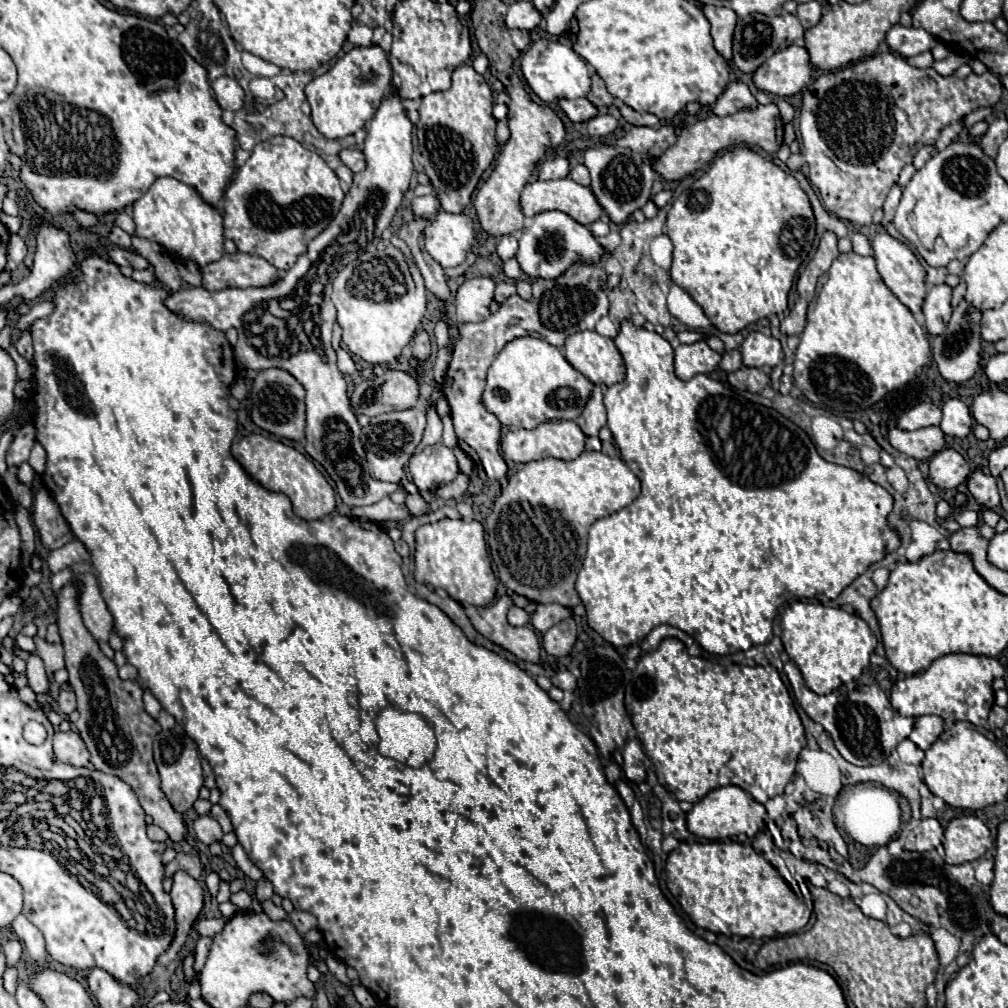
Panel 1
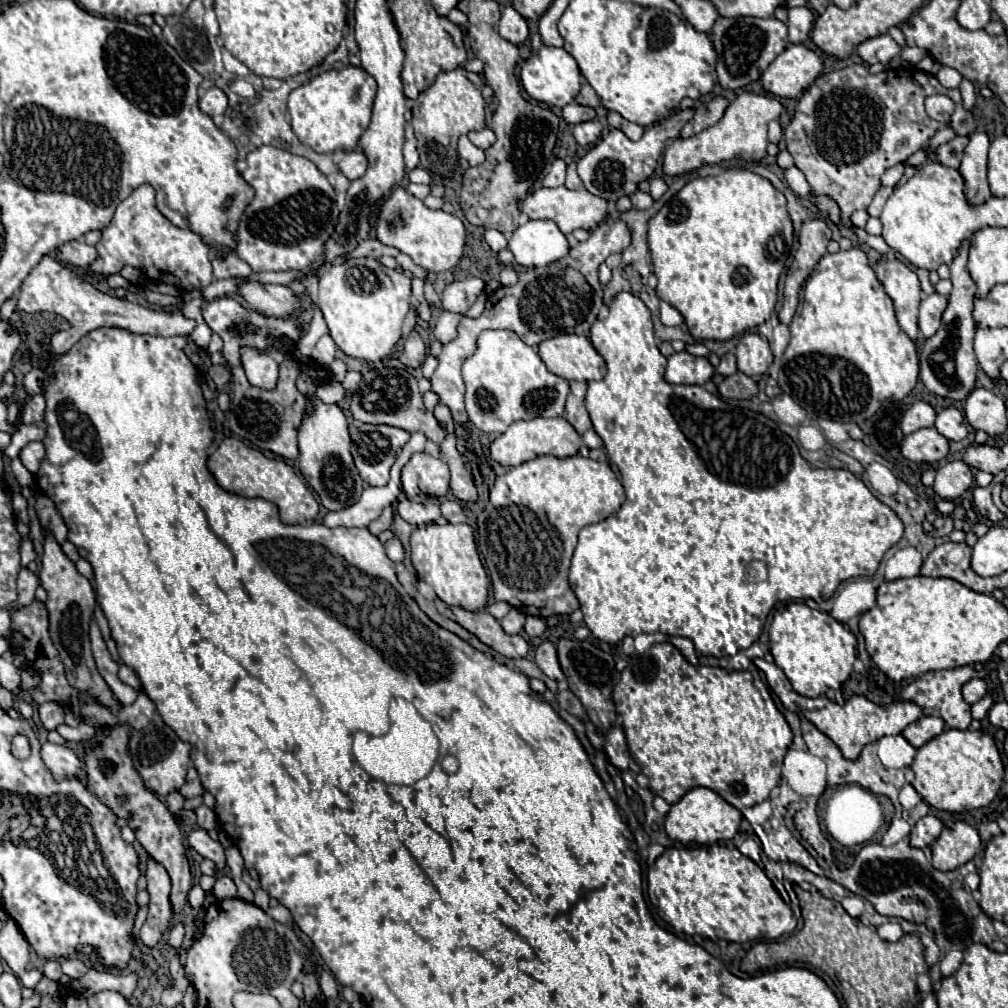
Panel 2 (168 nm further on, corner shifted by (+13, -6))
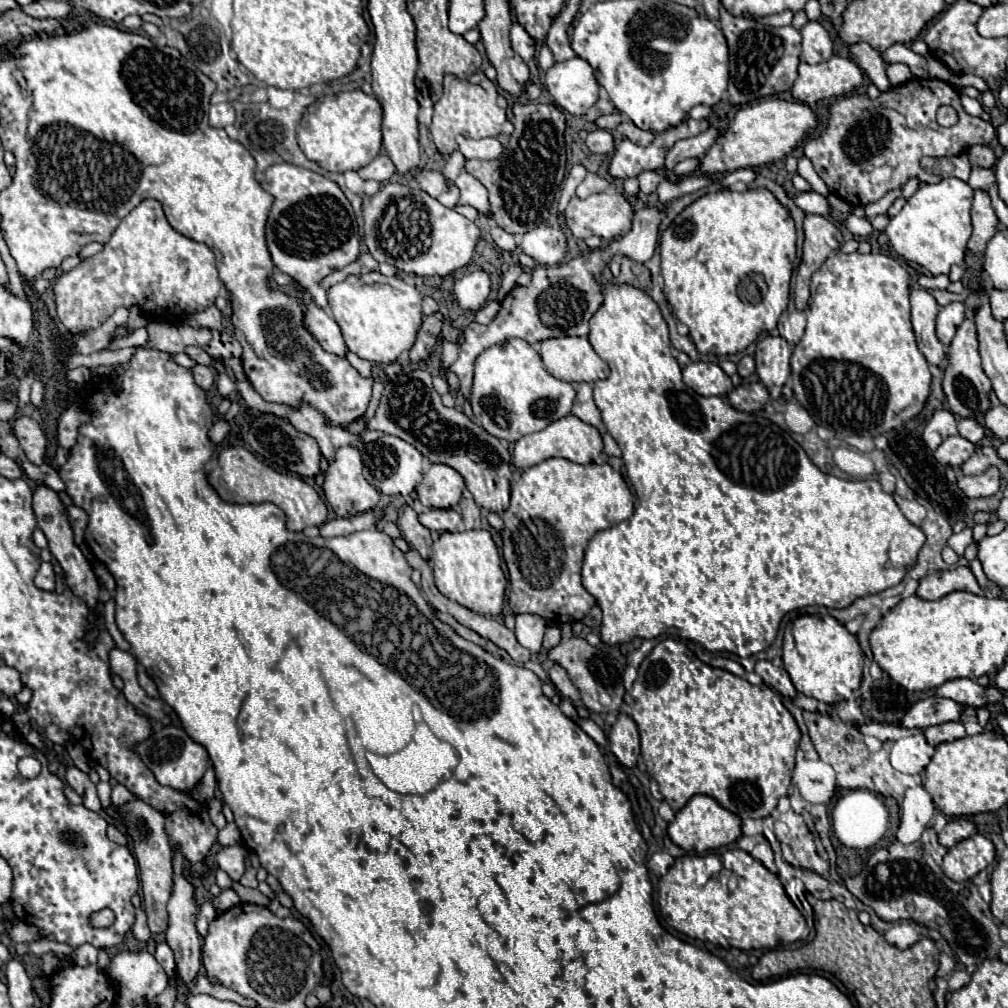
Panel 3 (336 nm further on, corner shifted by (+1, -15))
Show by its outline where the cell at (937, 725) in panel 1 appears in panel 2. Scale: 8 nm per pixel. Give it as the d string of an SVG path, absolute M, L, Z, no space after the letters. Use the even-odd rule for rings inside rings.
M921 716L917 722L909 724L901 734L903 734L903 738L907 738L907 742L911 742L911 746L921 748L925 742L939 736L943 732L943 728L945 728L945 722L941 718Z

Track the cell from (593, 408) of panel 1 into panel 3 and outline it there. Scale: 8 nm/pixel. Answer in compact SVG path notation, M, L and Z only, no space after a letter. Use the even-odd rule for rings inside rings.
M581 381L581 383L575 383L575 403L573 403L573 409L571 413L575 417L579 417L581 421L597 427L601 433L605 433L605 427L603 427L603 421L601 421L601 415L599 415L599 409L593 401L593 389L589 383Z

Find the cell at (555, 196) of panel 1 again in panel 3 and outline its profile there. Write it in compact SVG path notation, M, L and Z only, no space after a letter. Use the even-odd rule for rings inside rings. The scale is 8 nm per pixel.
M603 191L603 193L595 193L589 195L587 199L579 199L573 197L569 207L565 209L565 217L567 217L567 229L579 237L579 239L587 239L591 235L603 237L607 241L625 235L631 229L631 219L633 219L633 203L617 191Z

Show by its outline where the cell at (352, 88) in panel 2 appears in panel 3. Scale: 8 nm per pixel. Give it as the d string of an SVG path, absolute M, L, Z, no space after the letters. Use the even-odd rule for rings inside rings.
M347 91L347 93L337 93L337 95L327 95L323 99L317 99L313 105L309 105L307 113L301 119L301 129L297 133L297 141L301 151L309 161L315 161L323 169L331 173L345 173L345 171L359 171L375 155L381 151L381 103L373 95L365 95L363 91Z

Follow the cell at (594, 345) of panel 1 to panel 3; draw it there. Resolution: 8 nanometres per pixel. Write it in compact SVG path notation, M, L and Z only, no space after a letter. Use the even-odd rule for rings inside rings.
M559 337L539 343L545 369L561 381L595 383L609 375L607 363L593 351L587 337Z

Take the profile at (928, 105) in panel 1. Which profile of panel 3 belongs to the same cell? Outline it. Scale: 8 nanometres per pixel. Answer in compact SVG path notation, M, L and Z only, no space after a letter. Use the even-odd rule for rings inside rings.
M911 79L883 93L875 101L859 93L839 97L829 107L825 133L815 141L805 143L805 157L811 159L815 171L833 195L859 207L881 199L895 187L903 187L911 177L917 177L923 183L939 183L941 177L927 173L919 165L923 155L953 157L965 153L973 145L987 145L995 139L993 125L967 115L963 107L959 111L957 125L941 127L935 121L939 105L961 105L957 89L939 79ZM881 167L891 169L887 181L873 179L873 173Z

